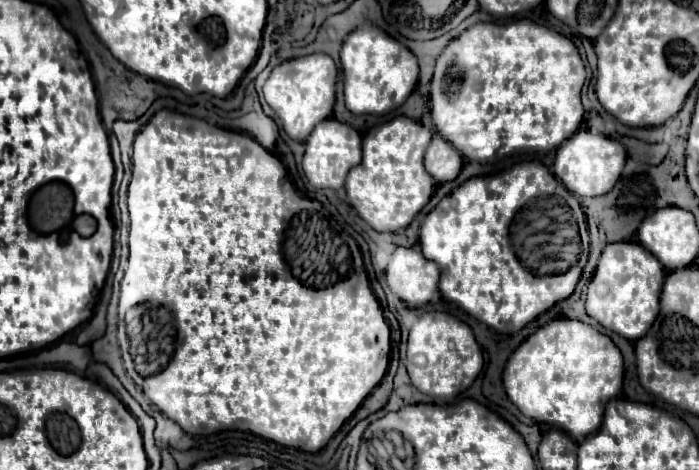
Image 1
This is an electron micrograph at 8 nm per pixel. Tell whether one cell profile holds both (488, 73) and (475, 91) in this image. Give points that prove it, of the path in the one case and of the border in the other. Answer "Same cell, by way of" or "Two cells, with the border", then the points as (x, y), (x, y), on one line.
Same cell, by way of (478, 82)

